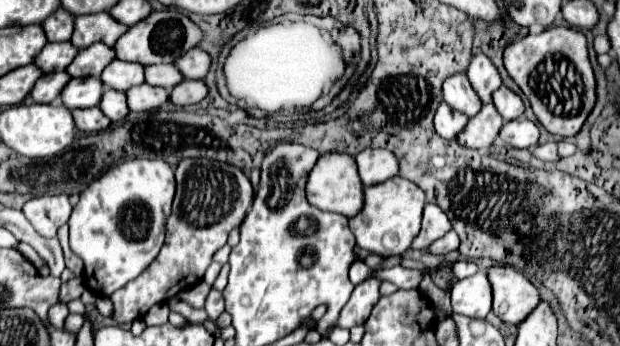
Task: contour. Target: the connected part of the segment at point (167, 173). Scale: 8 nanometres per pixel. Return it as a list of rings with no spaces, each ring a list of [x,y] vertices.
[[[164,159],[124,161],[82,191],[68,225],[70,247],[84,261],[84,281],[90,291],[110,297],[158,257],[174,193],[174,171]]]

